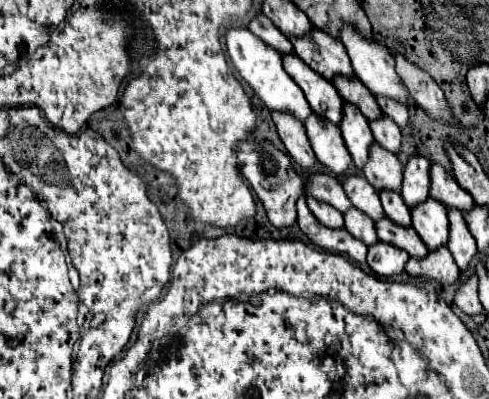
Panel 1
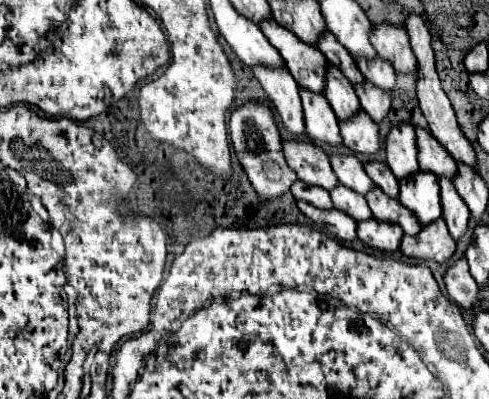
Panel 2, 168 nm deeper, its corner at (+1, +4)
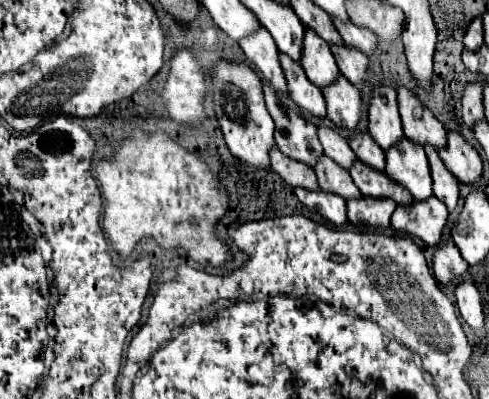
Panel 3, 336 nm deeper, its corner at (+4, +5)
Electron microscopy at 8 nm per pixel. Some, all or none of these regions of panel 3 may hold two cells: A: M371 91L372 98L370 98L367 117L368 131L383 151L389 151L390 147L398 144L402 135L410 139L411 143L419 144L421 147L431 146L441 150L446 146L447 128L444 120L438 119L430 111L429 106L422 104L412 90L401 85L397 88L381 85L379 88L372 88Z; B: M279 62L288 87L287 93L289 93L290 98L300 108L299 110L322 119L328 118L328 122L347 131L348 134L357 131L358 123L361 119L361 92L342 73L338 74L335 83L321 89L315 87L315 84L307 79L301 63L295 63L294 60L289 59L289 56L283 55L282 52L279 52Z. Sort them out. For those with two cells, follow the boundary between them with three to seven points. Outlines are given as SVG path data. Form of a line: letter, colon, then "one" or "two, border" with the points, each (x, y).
A: two, border (396, 88), (397, 106), (404, 134)
B: two, border (321, 89), (324, 103), (326, 117)

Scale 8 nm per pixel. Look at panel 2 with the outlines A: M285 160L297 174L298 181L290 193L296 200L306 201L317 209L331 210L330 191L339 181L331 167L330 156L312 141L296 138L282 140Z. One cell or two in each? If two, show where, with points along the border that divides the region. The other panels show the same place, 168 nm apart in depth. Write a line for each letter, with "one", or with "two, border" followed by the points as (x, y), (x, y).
A: two, border (298, 180), (312, 186), (321, 186), (329, 191)

